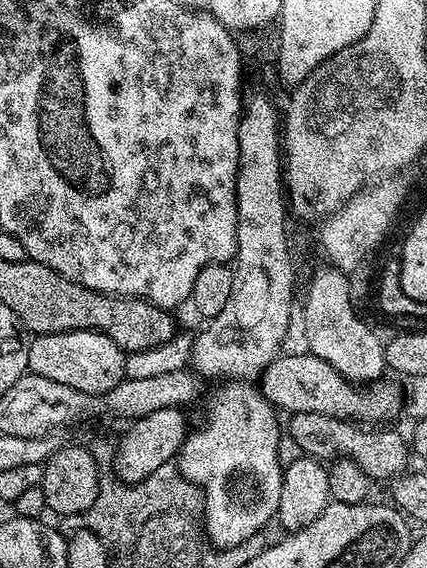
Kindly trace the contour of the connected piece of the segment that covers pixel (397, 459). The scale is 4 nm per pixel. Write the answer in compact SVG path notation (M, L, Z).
M298 412L291 415L286 422L286 434L292 437L292 442L297 446L299 453L311 456L317 460L335 460L337 458L349 458L366 472L366 476L373 480L385 478L391 480L400 477L409 469L408 454L410 458L410 446L400 434L388 430L392 428L380 428L377 434L367 434L367 429L353 424L351 421L334 416L326 416L322 412Z

